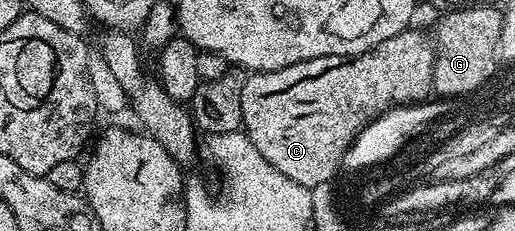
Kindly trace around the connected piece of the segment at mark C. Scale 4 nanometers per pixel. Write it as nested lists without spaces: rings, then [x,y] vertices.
[[[407,30],[388,38],[377,44],[369,52],[361,52],[359,56],[329,56],[328,58],[312,58],[308,62],[296,62],[292,66],[284,66],[280,70],[271,72],[250,72],[244,82],[244,94],[240,94],[240,110],[242,111],[242,128],[253,145],[264,154],[264,158],[276,166],[281,173],[288,175],[301,186],[316,188],[318,182],[323,182],[336,174],[335,167],[344,158],[350,144],[356,139],[362,130],[378,116],[383,115],[395,106],[416,104],[426,100],[429,87],[434,83],[434,46],[429,35],[422,32]]]

